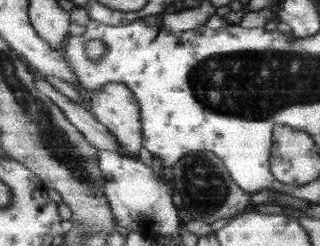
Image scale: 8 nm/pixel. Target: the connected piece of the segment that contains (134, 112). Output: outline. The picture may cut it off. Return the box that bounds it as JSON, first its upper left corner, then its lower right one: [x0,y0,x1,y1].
[90,83,144,158]

